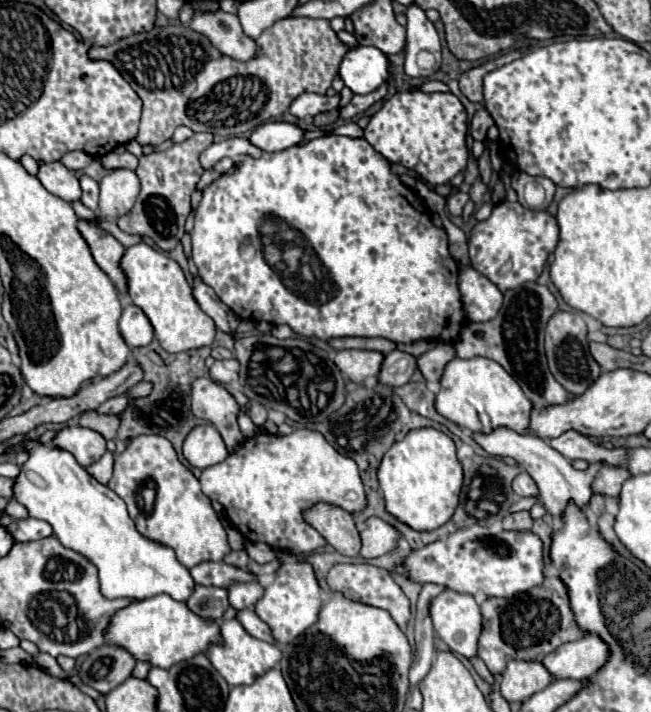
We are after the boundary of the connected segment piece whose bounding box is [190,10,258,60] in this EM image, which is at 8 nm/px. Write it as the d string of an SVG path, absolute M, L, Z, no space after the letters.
M196 10L190 22L190 28L208 36L210 42L226 56L236 60L250 60L258 50L254 40L242 32L236 14L228 14L222 10L216 12L200 12Z

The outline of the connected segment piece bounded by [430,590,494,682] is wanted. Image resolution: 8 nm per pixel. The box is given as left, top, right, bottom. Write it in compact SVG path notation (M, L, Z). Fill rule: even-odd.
M444 590L442 594L438 594L430 606L430 614L432 614L432 622L434 622L434 630L436 634L446 642L446 646L456 652L462 654L464 658L470 660L470 664L476 668L476 672L486 680L492 682L494 676L490 674L490 670L486 668L486 664L478 658L478 636L480 636L480 624L482 624L482 616L480 616L480 606L476 604L476 600L470 594L460 594L454 590Z

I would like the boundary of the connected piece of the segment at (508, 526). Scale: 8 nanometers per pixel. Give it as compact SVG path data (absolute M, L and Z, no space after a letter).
M516 512L508 514L502 522L504 530L514 530L514 532L528 532L532 528L532 518L528 512Z

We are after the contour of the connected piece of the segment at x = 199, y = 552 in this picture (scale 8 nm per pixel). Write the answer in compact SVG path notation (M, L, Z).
M138 436L138 440L132 440L128 448L116 456L108 488L126 502L138 532L170 546L182 566L192 568L204 560L220 562L230 552L226 530L210 498L202 492L198 478L178 460L174 446L162 440L162 436Z

